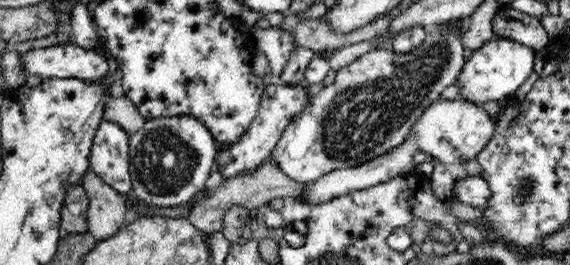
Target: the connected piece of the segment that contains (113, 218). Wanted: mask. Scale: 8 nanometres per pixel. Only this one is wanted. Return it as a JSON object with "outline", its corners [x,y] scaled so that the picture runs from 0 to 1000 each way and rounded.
{"outline":[[[154,638],[139,687],[139,717],[153,732],[154,875],[175,906],[200,891],[226,834],[221,743],[186,694]]]}

